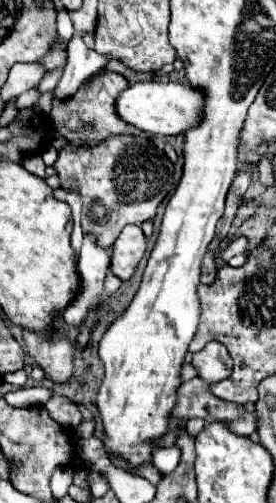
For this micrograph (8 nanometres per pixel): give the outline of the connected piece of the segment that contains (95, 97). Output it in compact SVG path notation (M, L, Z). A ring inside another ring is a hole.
M104 71L94 81L90 81L90 85L86 85L86 87L82 85L78 89L78 93L72 99L68 99L66 103L54 101L54 107L50 113L50 123L64 139L68 139L76 147L98 145L112 135L144 135L140 129L126 125L118 117L118 113L114 113L114 101L118 99L118 93L122 93L122 89L128 89L128 87L130 87L130 83L122 75Z

